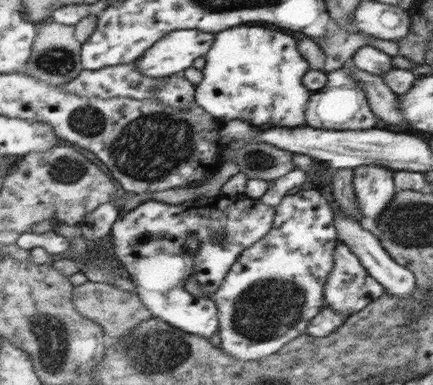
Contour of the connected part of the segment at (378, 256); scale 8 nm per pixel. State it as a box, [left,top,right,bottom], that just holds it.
[333,206,417,299]

